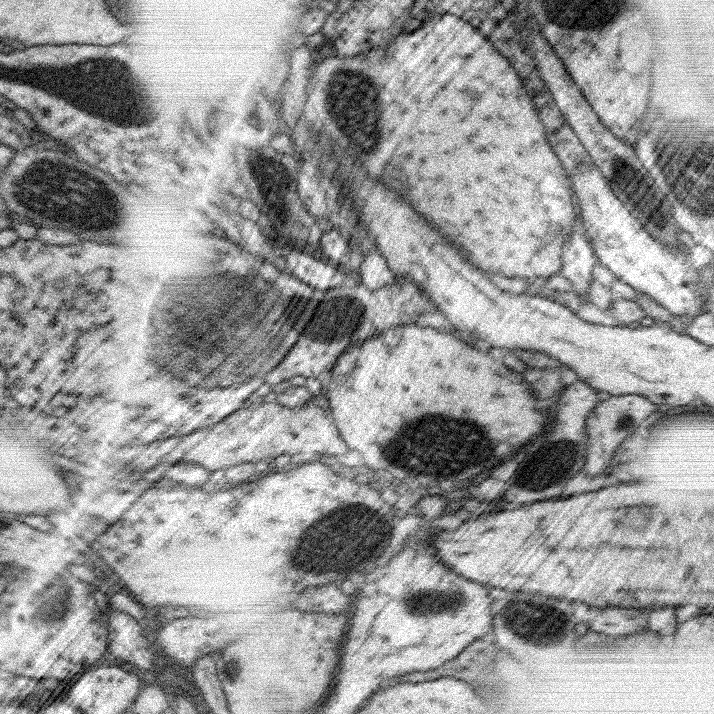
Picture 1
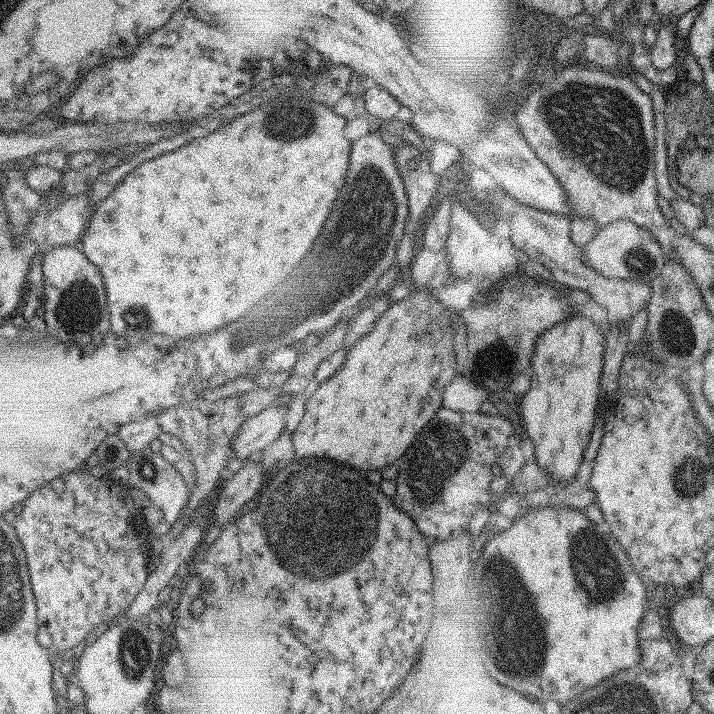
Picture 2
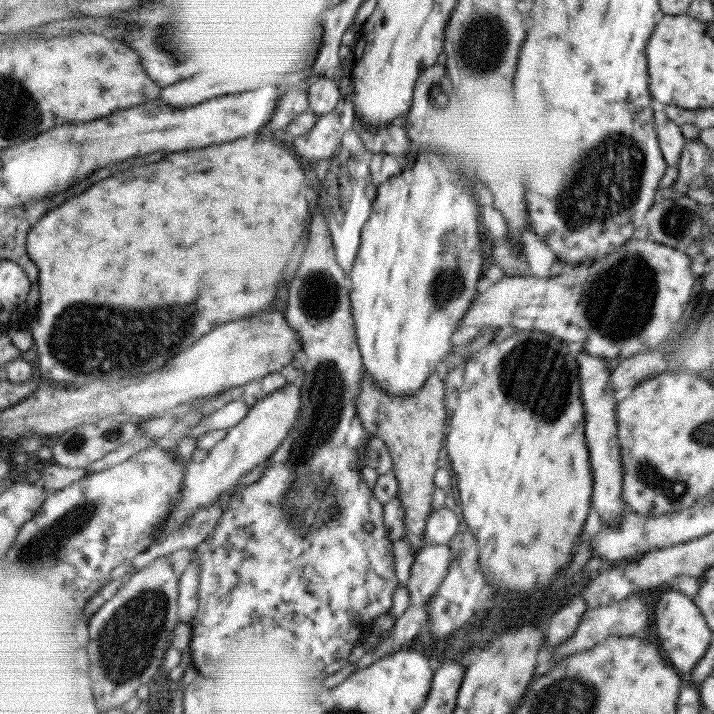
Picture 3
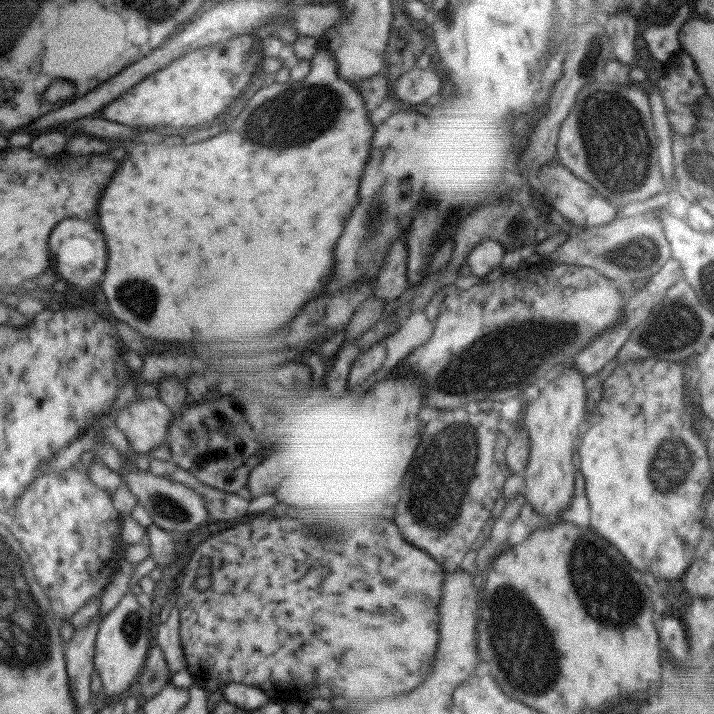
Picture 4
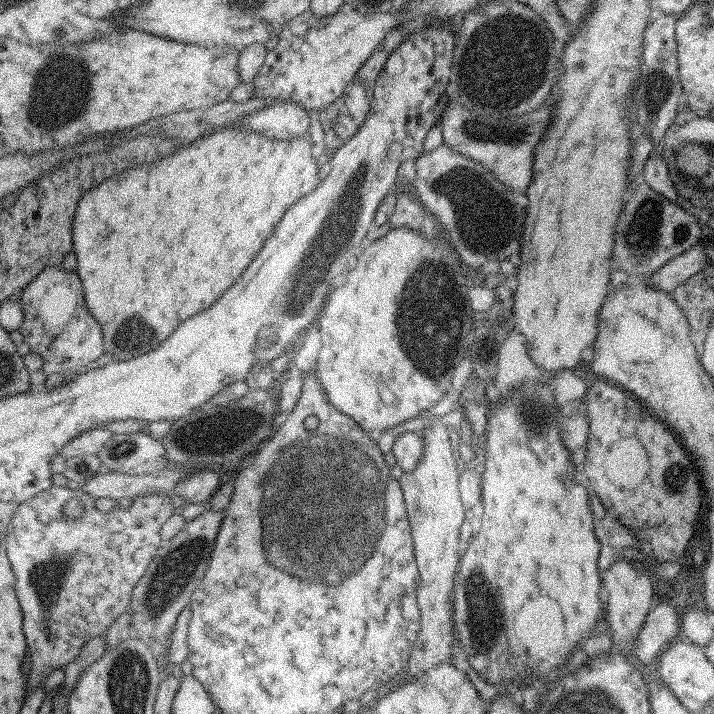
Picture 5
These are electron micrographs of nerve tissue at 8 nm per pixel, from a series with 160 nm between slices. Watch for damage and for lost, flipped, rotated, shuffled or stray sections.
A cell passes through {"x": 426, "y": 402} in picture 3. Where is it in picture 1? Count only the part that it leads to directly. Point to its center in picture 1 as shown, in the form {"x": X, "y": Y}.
{"x": 261, "y": 430}

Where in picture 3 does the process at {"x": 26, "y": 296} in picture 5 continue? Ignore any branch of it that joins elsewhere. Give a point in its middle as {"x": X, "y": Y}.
{"x": 2, "y": 294}

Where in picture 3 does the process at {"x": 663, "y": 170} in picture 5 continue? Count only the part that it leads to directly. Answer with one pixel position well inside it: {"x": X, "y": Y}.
{"x": 671, "y": 139}

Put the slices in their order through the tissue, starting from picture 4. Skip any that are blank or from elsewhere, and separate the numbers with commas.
4, 2, 5, 1, 3

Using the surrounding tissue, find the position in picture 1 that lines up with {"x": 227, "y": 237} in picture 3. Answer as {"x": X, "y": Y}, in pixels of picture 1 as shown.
{"x": 458, "y": 186}

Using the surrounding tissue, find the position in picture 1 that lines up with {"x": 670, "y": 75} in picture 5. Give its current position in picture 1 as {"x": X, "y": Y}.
{"x": 703, "y": 620}

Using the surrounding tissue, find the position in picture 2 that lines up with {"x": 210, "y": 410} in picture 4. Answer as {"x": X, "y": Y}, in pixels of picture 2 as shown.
{"x": 203, "y": 398}

